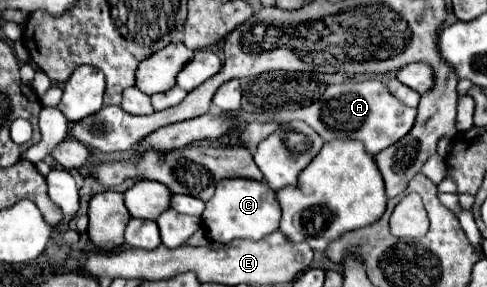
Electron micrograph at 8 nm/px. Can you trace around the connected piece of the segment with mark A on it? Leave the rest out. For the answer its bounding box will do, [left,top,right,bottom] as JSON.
[294,80,416,154]

